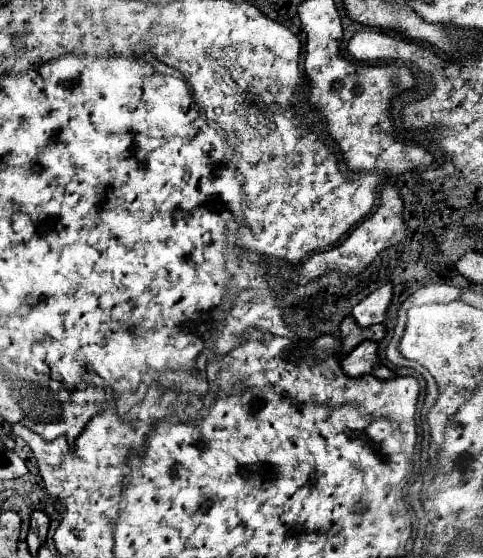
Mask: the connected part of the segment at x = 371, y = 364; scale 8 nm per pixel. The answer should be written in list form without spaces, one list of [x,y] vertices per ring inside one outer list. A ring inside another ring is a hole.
[[[362,342],[356,346],[344,360],[342,360],[342,370],[350,378],[362,378],[366,374],[376,376],[380,380],[390,380],[392,372],[378,360],[378,344],[376,342]]]

